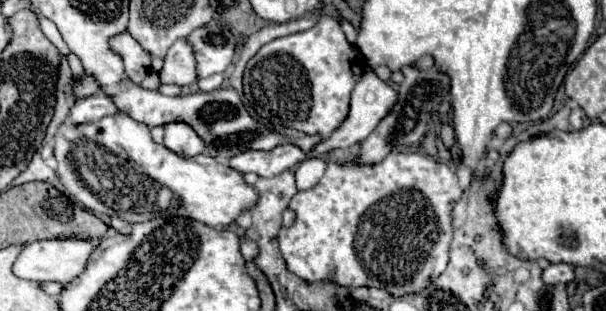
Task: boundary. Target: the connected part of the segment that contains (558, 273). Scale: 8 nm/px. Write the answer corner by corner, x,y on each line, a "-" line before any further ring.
549,264
543,270
543,282
551,284
551,286
555,286
559,282
567,284
567,282
571,282
571,278
573,278
573,270
569,264

